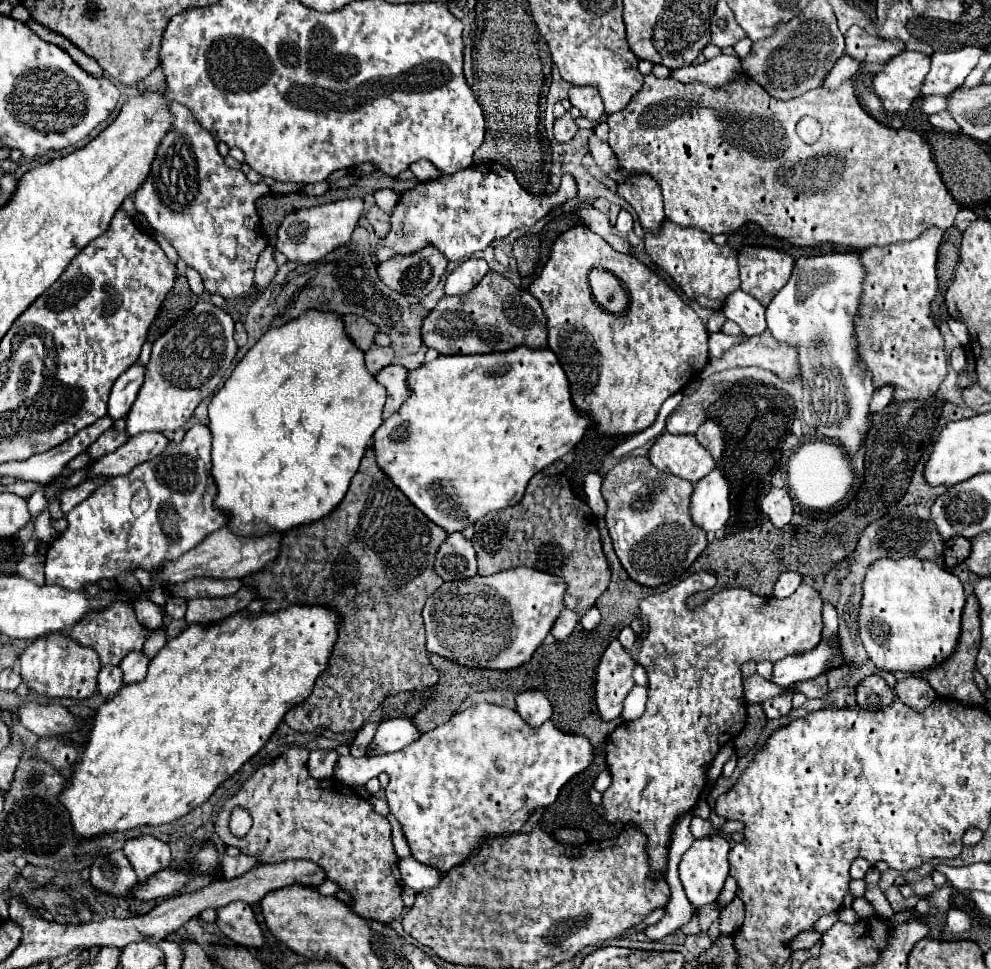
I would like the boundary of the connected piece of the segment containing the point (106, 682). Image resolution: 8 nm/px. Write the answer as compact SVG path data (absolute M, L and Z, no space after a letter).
M102 667L98 673L98 691L102 697L114 695L122 687L122 677L118 667Z

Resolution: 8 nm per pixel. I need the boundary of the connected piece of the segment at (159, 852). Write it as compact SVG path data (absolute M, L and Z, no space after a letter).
M140 835L136 839L128 839L122 851L132 863L138 881L144 881L156 871L162 871L170 865L170 847L152 835Z

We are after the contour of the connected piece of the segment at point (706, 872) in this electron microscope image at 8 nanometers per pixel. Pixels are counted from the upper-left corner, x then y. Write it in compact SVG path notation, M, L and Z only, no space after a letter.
M708 835L702 839L696 839L690 849L684 853L682 863L680 863L680 881L684 885L684 891L694 907L708 905L718 899L720 891L724 889L724 881L730 871L728 863L728 851L730 851L730 841L722 835Z

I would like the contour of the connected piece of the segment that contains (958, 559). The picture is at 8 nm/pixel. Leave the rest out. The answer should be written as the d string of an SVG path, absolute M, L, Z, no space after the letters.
M964 537L948 539L944 545L944 563L946 567L960 565L970 555L970 541Z

